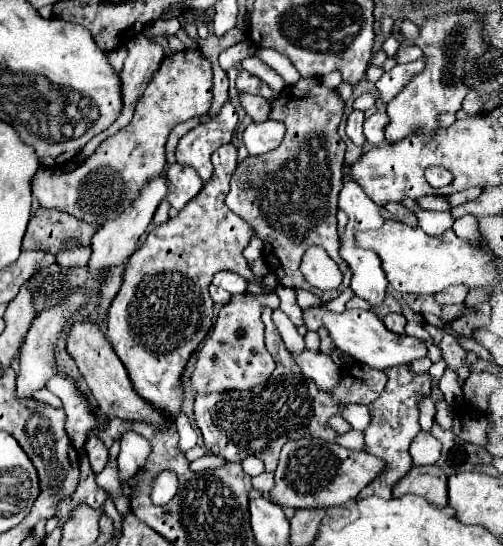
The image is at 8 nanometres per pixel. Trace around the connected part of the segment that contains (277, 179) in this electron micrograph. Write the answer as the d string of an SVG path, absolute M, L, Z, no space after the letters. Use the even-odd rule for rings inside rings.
M316 84L304 98L290 98L282 108L280 98L274 100L270 118L286 126L284 140L276 150L264 156L248 156L246 160L238 162L230 180L230 192L226 196L226 206L246 220L266 242L262 256L282 286L294 290L306 288L314 292L298 270L300 258L308 246L322 246L332 260L338 260L344 280L336 294L314 292L324 304L346 290L352 276L348 264L340 258L340 238L336 230L336 202L342 190L342 164L346 150L344 140L338 136L342 114L344 102L340 100L338 92L322 84ZM244 180L250 180L252 188L246 190Z

